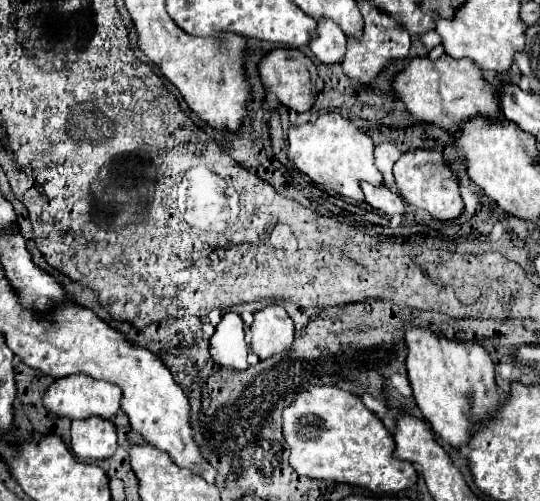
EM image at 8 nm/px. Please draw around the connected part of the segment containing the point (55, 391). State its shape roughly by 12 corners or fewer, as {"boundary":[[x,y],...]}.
{"boundary":[[86,374],[58,378],[42,394],[50,414],[112,418],[122,390]]}

